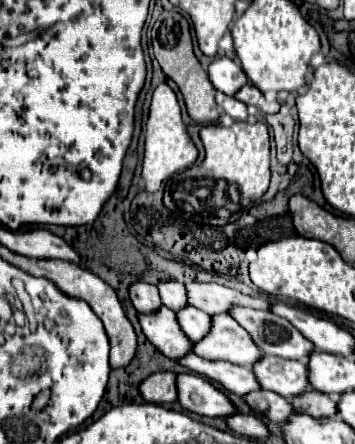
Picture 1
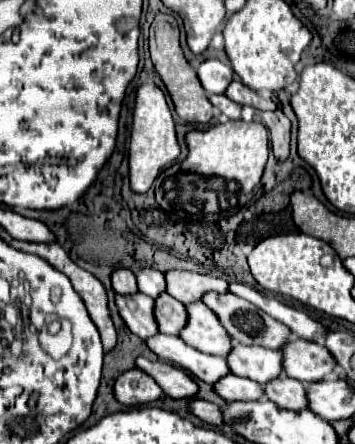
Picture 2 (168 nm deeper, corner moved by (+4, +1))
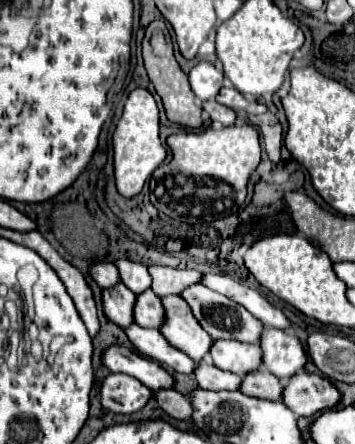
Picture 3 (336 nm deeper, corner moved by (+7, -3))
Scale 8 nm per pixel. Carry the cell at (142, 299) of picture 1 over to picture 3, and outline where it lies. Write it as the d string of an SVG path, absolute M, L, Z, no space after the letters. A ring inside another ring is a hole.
M91 262L89 274L91 274L91 278L99 284L99 288L115 286L115 284L121 280L115 264L111 264L111 262Z

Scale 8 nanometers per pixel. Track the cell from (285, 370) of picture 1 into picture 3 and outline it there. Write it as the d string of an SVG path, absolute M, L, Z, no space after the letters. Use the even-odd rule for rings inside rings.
M213 340L209 356L213 364L217 364L217 368L229 370L239 376L245 376L249 370L257 370L261 366L259 344L245 344L237 340Z

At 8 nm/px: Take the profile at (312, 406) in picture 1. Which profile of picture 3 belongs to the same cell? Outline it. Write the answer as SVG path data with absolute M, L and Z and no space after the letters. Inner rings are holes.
M259 368L255 372L249 372L241 380L241 392L257 398L271 398L281 400L281 380L273 374L269 374L265 368Z

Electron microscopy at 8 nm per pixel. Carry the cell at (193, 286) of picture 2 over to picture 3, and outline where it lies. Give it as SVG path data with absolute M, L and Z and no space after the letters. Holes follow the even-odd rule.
M149 266L151 274L151 290L157 296L165 294L179 294L185 286L197 284L201 274L197 270L179 270L171 266Z

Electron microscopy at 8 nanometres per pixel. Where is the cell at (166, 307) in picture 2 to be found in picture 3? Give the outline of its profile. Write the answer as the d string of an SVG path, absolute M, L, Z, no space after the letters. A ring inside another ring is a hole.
M153 290L141 292L135 300L135 306L133 306L135 324L145 326L145 328L159 328L161 318L163 318L163 310L161 310L159 296L155 296Z

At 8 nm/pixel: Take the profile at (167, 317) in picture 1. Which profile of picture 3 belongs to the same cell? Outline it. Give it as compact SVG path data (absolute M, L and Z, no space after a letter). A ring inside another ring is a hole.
M117 284L103 290L101 300L103 312L111 322L115 322L117 326L129 326L129 322L133 322L135 294L125 284Z

